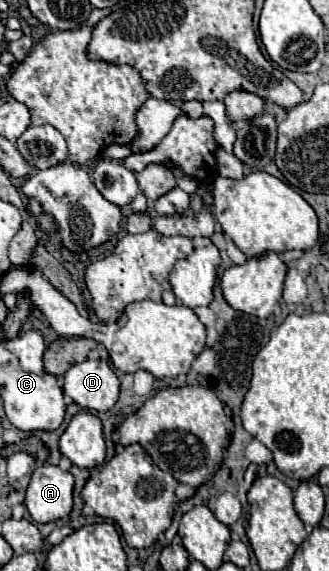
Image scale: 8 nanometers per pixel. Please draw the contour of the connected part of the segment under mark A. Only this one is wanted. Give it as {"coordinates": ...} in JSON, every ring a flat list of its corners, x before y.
{"coordinates":[[53,464,35,468,27,486,25,504,35,522,67,518,73,508,73,474]]}

